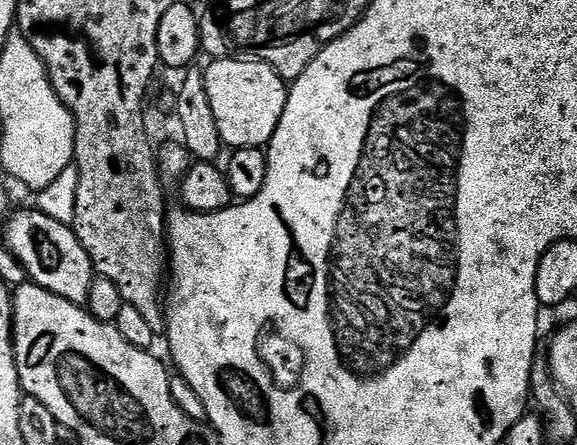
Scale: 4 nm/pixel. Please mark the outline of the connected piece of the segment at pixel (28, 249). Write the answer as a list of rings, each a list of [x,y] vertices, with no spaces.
[[[38,210],[31,211],[13,211],[9,215],[3,225],[3,243],[8,245],[8,249],[24,268],[25,277],[31,283],[58,294],[58,298],[66,298],[66,302],[87,305],[94,279],[90,254],[86,254],[82,242],[78,242],[75,231],[69,225],[54,222],[54,218]]]

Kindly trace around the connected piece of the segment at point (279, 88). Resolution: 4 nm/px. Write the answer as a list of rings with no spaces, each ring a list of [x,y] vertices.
[[[216,58],[209,68],[203,69],[206,82],[206,98],[210,98],[210,106],[214,110],[214,119],[218,121],[218,134],[229,149],[264,148],[272,140],[274,130],[278,130],[278,122],[286,110],[289,85],[275,70],[262,60],[251,58]]]

